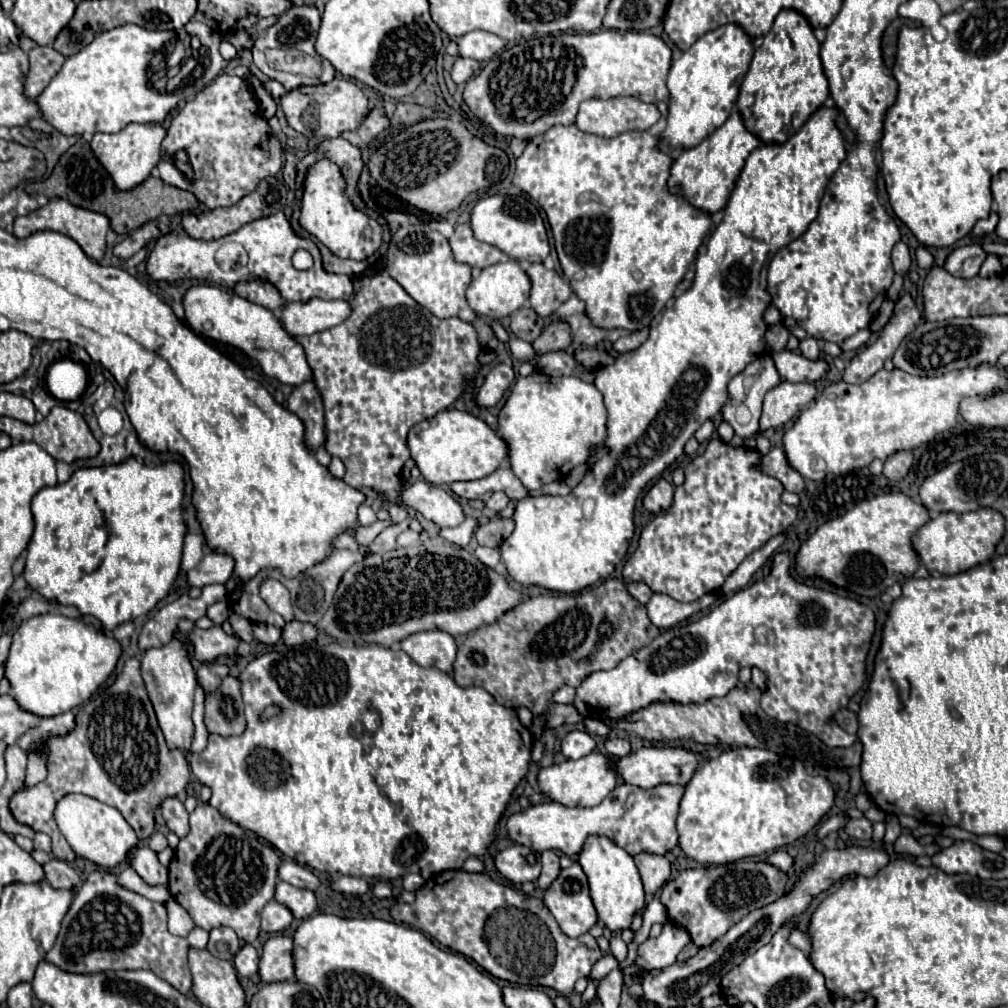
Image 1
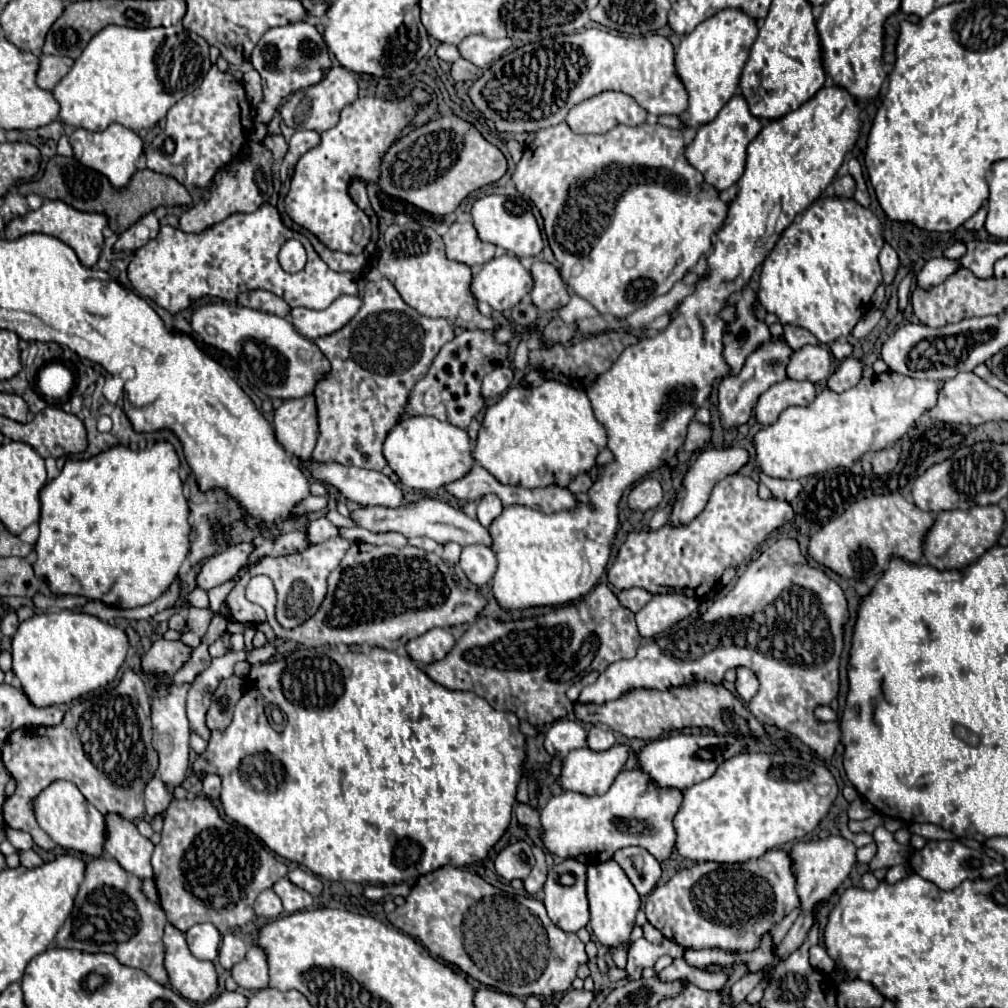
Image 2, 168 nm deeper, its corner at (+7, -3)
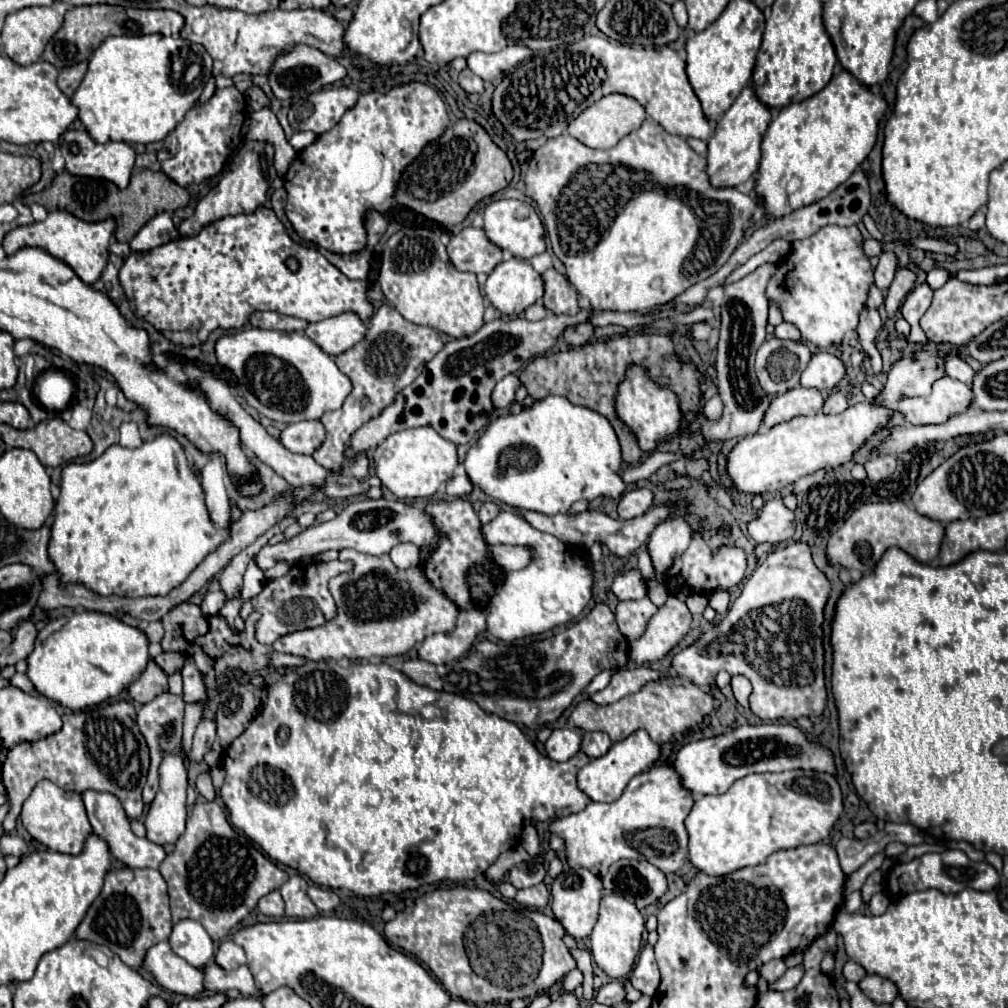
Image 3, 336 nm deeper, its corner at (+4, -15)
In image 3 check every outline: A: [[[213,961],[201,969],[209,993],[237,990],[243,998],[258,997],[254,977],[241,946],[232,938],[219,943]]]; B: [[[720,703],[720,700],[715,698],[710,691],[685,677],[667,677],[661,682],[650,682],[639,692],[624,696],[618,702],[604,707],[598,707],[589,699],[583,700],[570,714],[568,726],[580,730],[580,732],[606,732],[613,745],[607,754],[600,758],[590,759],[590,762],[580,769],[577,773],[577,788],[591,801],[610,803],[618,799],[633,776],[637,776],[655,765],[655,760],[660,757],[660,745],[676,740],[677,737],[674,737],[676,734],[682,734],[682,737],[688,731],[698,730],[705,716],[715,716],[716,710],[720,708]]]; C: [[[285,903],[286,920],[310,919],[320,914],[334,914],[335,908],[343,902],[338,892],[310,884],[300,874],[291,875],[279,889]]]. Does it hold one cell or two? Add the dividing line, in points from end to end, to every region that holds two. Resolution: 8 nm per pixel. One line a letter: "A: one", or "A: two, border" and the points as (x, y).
A: two, border (213, 961), (228, 970), (243, 964), (246, 965)
B: two, border (613, 743), (625, 738), (637, 729), (643, 729), (659, 746)
C: two, border (310, 884), (306, 888), (306, 894), (320, 913)

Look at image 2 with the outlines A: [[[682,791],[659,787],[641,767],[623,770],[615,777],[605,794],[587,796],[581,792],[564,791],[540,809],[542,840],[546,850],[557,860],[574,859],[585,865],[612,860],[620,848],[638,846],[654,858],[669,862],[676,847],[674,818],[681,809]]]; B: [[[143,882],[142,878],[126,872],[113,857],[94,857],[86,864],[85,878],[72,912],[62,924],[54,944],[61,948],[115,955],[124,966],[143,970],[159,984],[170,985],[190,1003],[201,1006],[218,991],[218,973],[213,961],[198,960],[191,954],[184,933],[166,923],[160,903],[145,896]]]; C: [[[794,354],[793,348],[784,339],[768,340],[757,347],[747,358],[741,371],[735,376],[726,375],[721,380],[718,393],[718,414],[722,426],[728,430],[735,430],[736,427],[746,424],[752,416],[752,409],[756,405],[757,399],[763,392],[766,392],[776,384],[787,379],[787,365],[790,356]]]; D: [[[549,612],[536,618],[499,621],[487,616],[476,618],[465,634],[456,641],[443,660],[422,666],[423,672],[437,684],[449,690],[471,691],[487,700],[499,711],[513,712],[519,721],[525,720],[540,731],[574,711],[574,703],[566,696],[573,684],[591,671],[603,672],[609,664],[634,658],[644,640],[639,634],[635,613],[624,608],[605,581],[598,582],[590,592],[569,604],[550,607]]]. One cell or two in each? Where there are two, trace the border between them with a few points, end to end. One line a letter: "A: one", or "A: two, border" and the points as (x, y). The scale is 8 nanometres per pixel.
A: one
B: two, border (166, 923), (162, 933), (162, 944), (164, 947), (163, 965), (169, 984)
C: one
D: one

